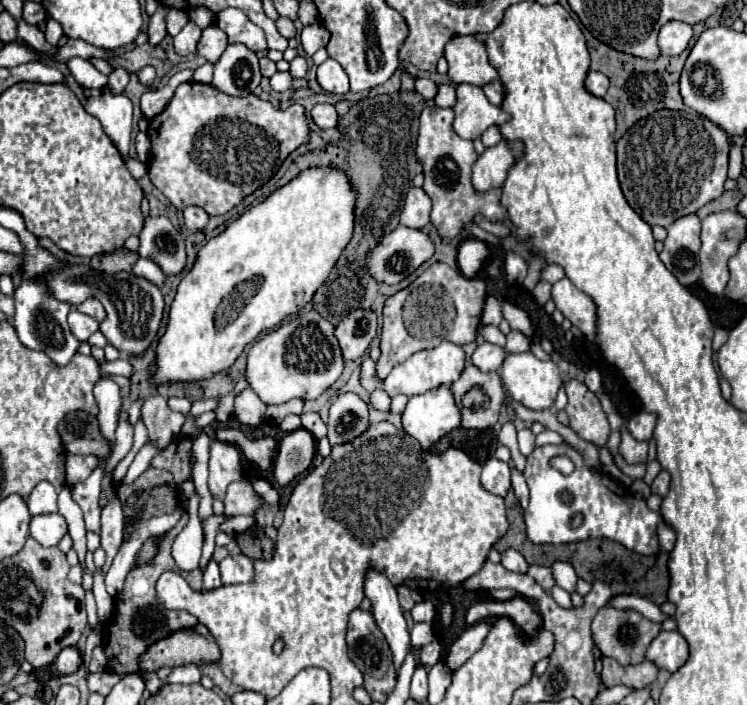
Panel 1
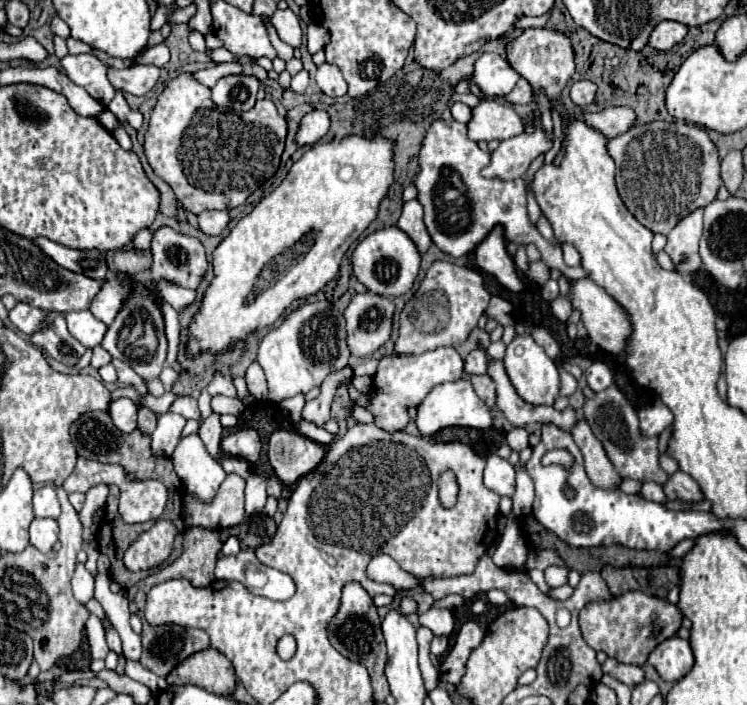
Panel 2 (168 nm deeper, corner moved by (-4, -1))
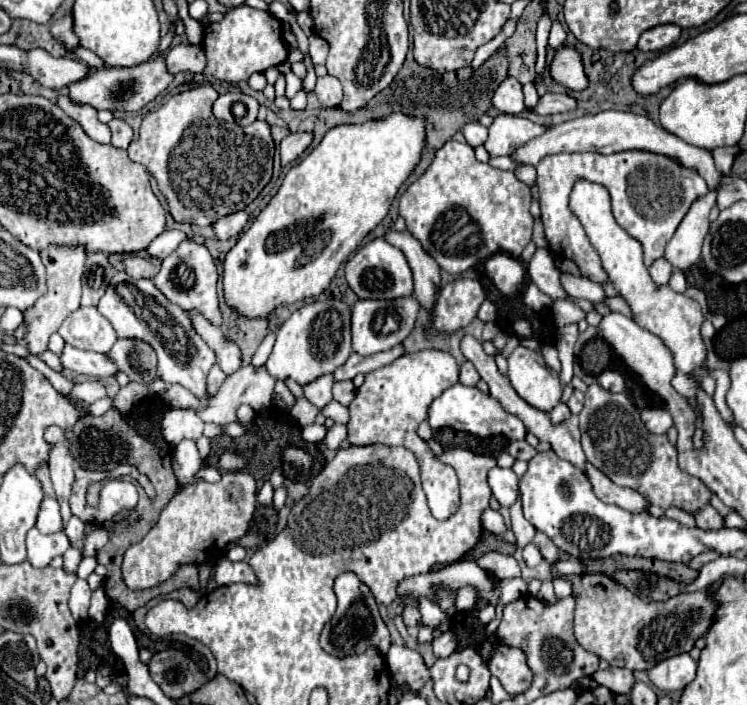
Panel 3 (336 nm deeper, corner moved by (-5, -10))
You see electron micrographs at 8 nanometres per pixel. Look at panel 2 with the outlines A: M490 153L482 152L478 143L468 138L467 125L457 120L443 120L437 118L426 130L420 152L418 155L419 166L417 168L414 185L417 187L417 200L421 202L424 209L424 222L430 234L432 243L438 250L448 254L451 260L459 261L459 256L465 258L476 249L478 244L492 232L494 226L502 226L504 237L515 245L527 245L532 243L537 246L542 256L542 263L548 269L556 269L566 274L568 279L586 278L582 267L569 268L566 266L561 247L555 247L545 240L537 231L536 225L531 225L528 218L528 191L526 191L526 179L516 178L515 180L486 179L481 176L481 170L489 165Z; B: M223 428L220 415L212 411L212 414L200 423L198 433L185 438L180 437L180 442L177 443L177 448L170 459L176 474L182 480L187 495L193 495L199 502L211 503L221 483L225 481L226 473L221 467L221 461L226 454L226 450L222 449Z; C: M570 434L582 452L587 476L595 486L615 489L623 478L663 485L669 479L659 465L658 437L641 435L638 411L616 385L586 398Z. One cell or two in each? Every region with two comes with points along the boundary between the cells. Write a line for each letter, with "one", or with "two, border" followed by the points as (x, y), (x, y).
A: one
B: two, border (198, 433), (197, 435), (206, 451), (220, 463)
C: two, border (580, 414), (588, 422), (590, 428), (600, 441), (608, 460), (621, 479)

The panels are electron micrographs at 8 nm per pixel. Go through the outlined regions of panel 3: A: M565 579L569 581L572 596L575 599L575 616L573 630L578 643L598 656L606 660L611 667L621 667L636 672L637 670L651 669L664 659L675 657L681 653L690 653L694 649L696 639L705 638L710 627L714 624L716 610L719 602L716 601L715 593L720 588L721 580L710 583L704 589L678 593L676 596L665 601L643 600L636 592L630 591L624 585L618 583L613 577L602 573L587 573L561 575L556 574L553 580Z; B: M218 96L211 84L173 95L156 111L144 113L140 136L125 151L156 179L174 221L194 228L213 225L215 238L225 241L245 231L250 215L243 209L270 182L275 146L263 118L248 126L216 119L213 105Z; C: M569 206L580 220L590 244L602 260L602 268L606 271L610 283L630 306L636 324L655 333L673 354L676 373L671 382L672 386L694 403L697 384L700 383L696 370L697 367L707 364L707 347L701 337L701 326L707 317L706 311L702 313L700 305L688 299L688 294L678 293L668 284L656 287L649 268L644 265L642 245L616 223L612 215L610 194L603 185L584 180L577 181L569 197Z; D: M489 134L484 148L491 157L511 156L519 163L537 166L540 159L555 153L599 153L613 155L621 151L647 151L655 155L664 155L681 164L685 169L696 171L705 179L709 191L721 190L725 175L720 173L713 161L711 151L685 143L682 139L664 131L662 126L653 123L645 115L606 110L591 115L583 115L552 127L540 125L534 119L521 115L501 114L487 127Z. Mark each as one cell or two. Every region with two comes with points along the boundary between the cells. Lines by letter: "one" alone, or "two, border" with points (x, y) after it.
A: one
B: two, border (242, 210), (225, 214), (212, 224)
C: one
D: two, border (548, 127), (543, 133), (531, 138), (510, 155)

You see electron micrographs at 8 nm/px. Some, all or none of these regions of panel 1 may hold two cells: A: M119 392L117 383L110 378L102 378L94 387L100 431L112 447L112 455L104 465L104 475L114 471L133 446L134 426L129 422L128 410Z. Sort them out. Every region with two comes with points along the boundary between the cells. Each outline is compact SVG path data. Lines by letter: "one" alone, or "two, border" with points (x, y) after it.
A: two, border (124, 406), (118, 412), (113, 447)

